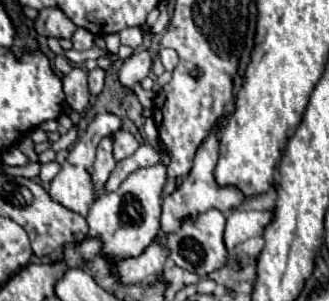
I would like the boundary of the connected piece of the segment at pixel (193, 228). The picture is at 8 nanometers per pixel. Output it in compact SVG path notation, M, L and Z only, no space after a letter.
M219 210L203 212L197 218L187 218L183 226L167 236L167 248L171 252L171 260L189 272L195 272L197 276L207 276L219 268L223 268L229 262L229 250L223 242L223 228L225 228L225 216Z

